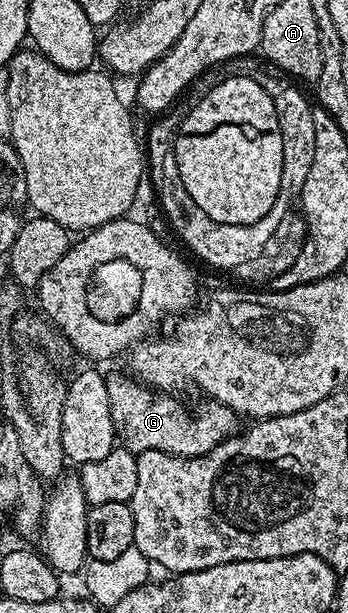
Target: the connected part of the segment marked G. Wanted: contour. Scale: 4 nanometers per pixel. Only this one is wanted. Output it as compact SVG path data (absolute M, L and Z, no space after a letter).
M115 372L107 376L107 389L109 390L109 410L113 413L113 430L115 439L122 447L136 454L145 450L159 450L170 456L204 456L209 454L220 442L228 436L236 435L235 420L237 414L232 408L226 408L224 404L214 402L203 402L196 410L195 416L190 416L177 401L174 395L168 394L163 390L148 388L146 384L139 383L134 376Z

